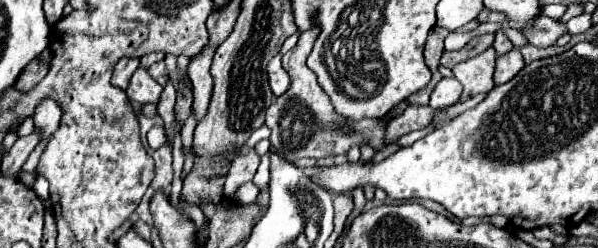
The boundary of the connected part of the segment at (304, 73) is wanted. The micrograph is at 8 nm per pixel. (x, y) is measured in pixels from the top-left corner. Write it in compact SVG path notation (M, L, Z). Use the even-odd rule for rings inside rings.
M311 28L309 32L301 32L297 46L283 56L283 68L291 76L291 88L269 106L267 120L265 120L265 124L273 130L269 140L279 156L283 156L289 162L297 162L301 158L327 158L333 154L347 154L349 148L363 146L363 144L369 144L375 152L381 152L389 144L397 144L399 148L405 148L433 130L433 128L423 128L423 130L409 132L393 142L385 142L387 122L383 118L349 120L341 116L341 122L339 122L339 114L333 110L329 96L325 96L321 86L317 84L317 76L305 64L315 38L317 38L317 28Z

